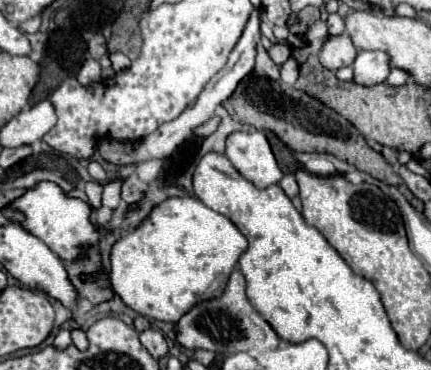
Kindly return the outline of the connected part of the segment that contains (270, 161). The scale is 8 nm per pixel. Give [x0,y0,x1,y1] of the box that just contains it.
[225,130,283,188]

